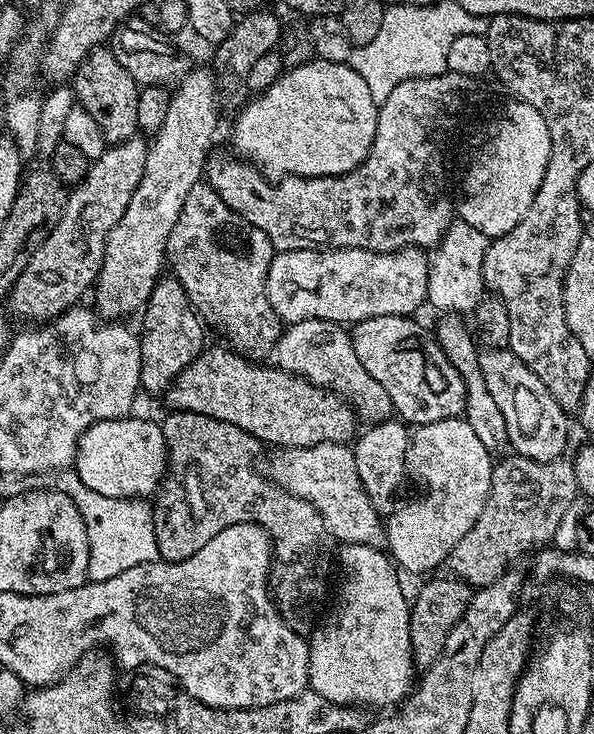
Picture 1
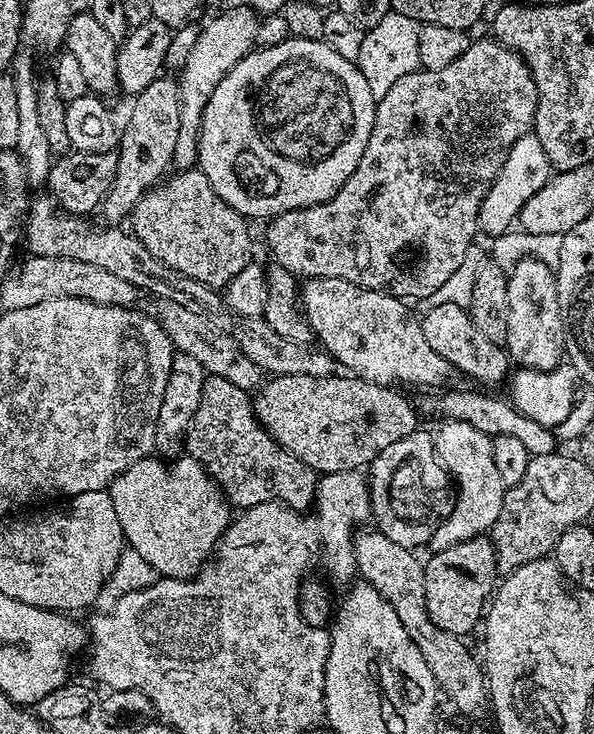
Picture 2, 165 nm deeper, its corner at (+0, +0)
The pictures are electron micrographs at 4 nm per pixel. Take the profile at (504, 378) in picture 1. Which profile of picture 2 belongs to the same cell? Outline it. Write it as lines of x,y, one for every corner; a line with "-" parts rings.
456,305
434,306
430,311
423,313
422,323
426,342
430,342
430,350
434,350
449,366
468,376
473,376
480,384
500,384
508,376
510,357
501,345
490,342
474,326
465,309

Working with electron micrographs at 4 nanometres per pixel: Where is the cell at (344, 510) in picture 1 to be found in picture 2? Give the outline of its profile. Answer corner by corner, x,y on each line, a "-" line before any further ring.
375,530
357,531
352,538
352,553
356,559
356,571
363,579
368,581
394,611
402,626
406,626
406,634
422,650
422,658
426,666
434,674
439,691
444,692
452,699
453,704
460,712
472,716
480,707
486,704
486,681
479,659
472,657
470,649
464,645
461,637
442,630
430,618
426,610
426,586
424,585
424,566
418,559
417,553
406,546
398,546
398,542
390,542
386,534

